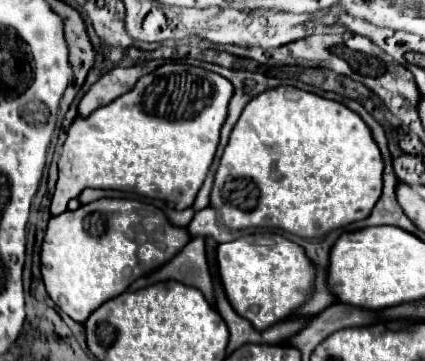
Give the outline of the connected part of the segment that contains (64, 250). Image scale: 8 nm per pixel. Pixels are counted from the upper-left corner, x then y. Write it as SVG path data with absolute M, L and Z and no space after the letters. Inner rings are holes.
M103 198L85 204L75 212L67 210L59 216L53 216L47 224L45 240L41 246L41 274L47 294L55 302L55 306L59 306L75 322L85 322L91 312L95 312L103 302L123 294L139 276L169 262L189 242L189 234L185 228L171 226L161 210L157 210L157 214L161 218L159 224L147 210L135 210L135 200Z

